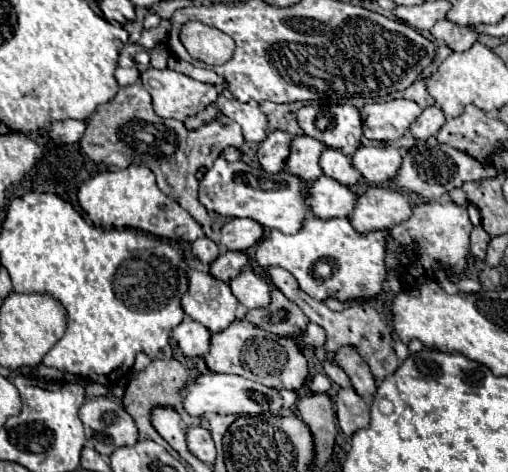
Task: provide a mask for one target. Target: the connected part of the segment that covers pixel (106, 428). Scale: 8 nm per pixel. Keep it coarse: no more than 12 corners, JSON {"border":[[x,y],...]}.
{"border":[[112,398],[84,402],[80,420],[96,452],[132,446],[138,430]]}

